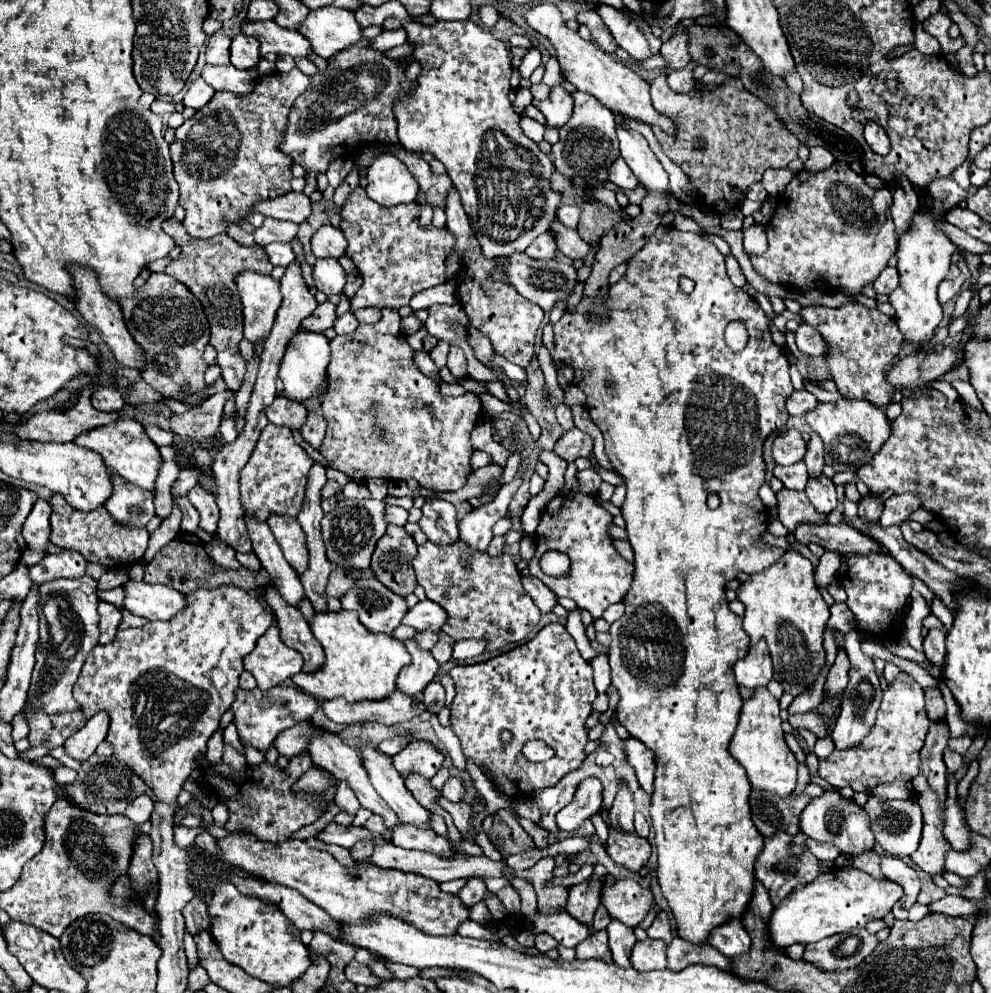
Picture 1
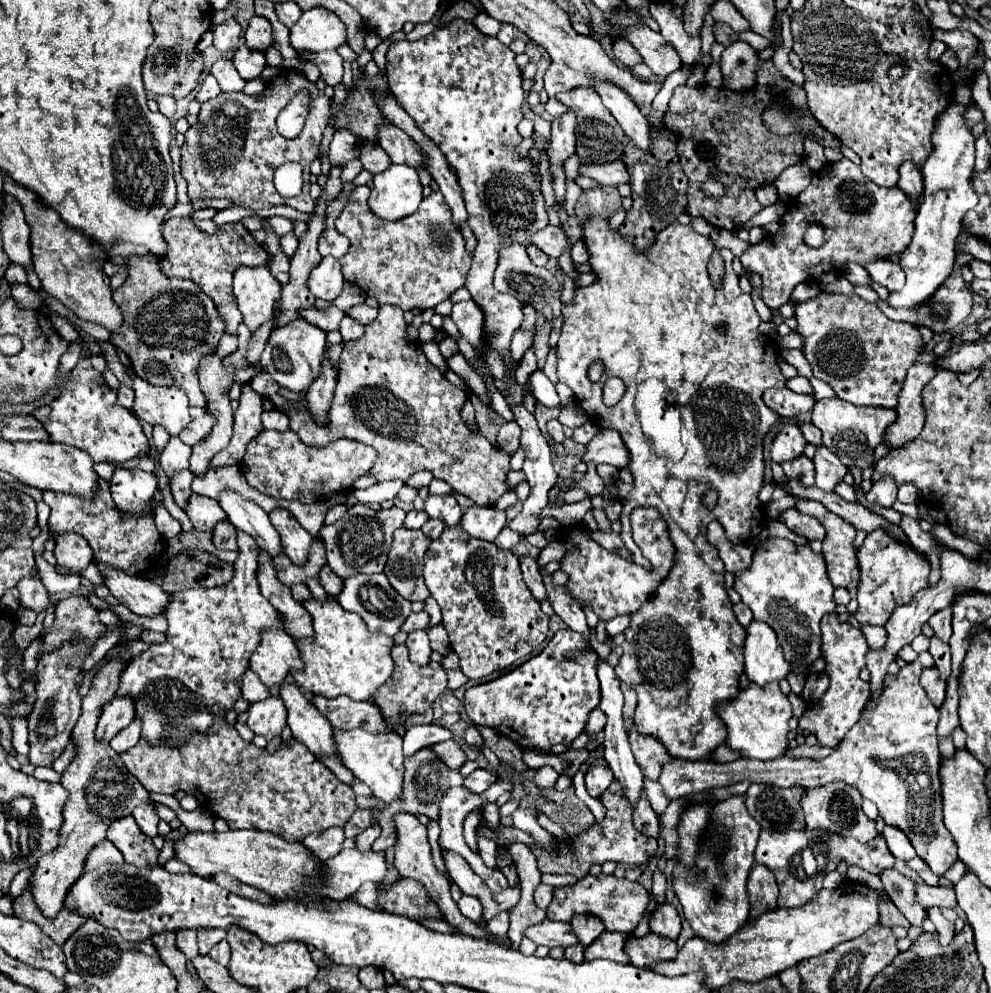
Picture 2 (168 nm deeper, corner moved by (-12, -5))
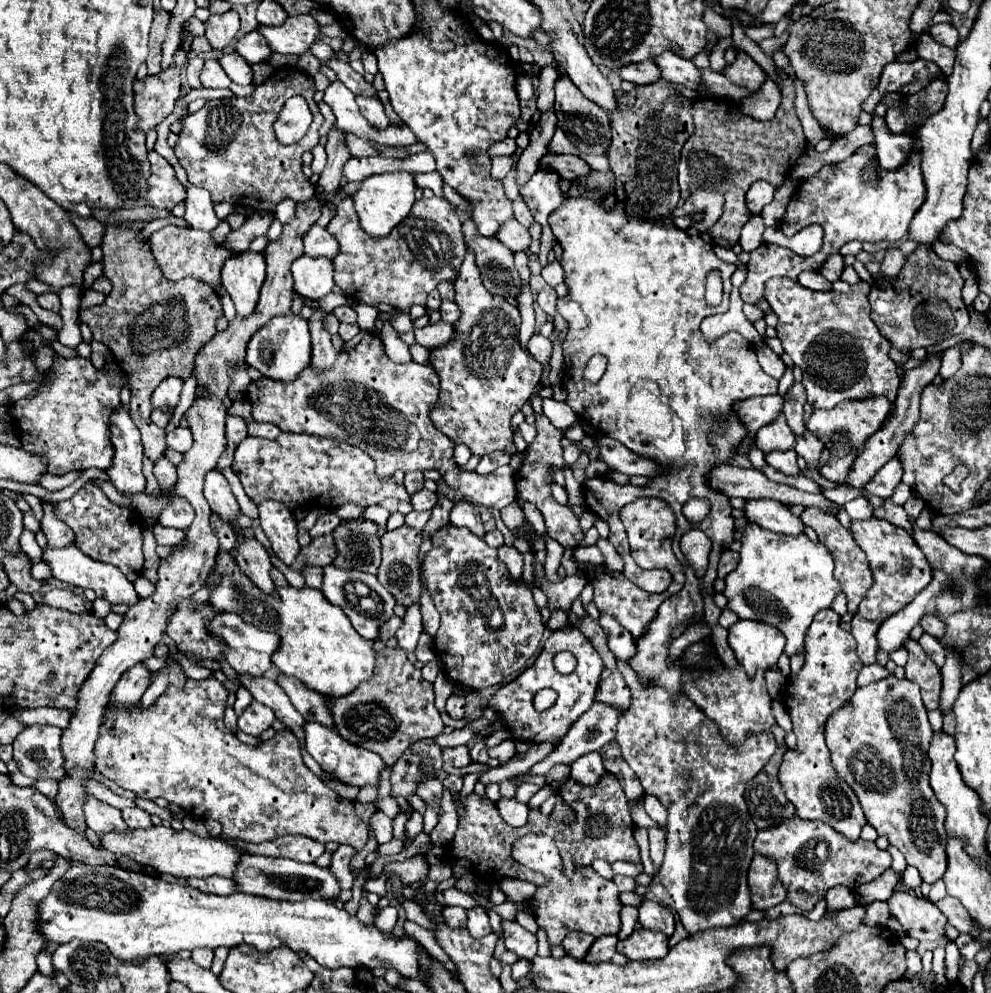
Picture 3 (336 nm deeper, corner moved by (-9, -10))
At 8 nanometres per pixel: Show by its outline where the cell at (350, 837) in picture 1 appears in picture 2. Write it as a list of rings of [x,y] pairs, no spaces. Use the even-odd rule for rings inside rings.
[[[329,828],[329,830],[323,830],[319,834],[317,832],[307,834],[301,840],[301,844],[307,848],[309,854],[323,860],[323,858],[331,858],[333,854],[339,854],[343,840],[345,840],[343,828]]]

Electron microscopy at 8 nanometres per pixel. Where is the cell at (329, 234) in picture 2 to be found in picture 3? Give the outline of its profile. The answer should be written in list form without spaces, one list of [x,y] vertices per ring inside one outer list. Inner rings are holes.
[[[320,225],[310,227],[304,235],[304,253],[310,257],[328,257],[332,259],[338,255],[338,241]]]

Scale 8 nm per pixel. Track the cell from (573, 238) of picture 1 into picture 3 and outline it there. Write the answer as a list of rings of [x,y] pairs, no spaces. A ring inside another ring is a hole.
[[[516,219],[506,221],[498,229],[496,239],[500,239],[512,251],[526,251],[526,253],[530,251],[530,243],[532,243],[532,237],[530,237],[528,227],[522,227]]]

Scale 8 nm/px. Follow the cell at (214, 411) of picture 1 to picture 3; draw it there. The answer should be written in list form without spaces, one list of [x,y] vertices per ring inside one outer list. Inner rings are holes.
[[[180,423],[168,437],[166,437],[166,443],[168,447],[180,451],[180,453],[186,453],[190,447],[192,447],[192,433],[190,429],[186,427],[186,423]]]

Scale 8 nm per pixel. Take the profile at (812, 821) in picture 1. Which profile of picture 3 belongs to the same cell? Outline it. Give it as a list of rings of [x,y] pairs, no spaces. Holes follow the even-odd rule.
[[[822,609],[808,633],[806,633],[806,661],[800,673],[788,681],[784,693],[784,705],[790,713],[794,733],[798,737],[798,745],[794,751],[784,753],[784,761],[780,765],[780,785],[784,787],[786,799],[796,807],[796,815],[800,819],[822,819],[822,823],[840,831],[850,841],[860,839],[860,831],[866,825],[862,807],[852,791],[852,787],[842,781],[832,763],[826,747],[826,721],[838,707],[844,707],[858,689],[856,675],[862,669],[862,661],[856,655],[856,641],[850,631],[840,627],[840,615],[832,609]]]

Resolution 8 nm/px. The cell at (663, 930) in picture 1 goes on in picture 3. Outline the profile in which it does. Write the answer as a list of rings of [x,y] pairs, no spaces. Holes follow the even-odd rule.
[[[644,899],[644,903],[638,907],[638,911],[640,911],[638,923],[642,927],[654,929],[654,931],[660,931],[660,933],[672,937],[672,933],[674,933],[674,915],[668,907],[664,907],[656,901]]]

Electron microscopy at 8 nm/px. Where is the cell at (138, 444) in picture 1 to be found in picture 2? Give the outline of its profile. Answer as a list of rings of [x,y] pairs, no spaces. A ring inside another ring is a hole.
[[[87,358],[79,360],[69,372],[69,382],[49,404],[35,408],[33,416],[43,424],[49,434],[49,442],[61,442],[87,452],[93,462],[121,464],[137,454],[147,454],[147,438],[131,410],[117,404],[117,390],[109,388],[101,372],[93,370]]]

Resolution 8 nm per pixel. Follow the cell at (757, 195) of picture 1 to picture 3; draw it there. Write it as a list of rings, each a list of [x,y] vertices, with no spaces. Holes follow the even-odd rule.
[[[758,181],[758,183],[750,185],[748,195],[746,195],[746,205],[752,211],[752,215],[760,215],[762,207],[774,199],[774,191],[776,189],[766,181]]]

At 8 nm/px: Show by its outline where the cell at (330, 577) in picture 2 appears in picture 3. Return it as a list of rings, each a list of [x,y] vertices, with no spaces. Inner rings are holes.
[[[306,567],[302,571],[302,575],[304,575],[308,587],[312,587],[312,589],[320,589],[322,587],[322,567]]]

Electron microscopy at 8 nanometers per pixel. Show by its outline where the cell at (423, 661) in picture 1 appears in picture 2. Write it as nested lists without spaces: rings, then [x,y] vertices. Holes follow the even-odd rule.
[[[413,630],[407,634],[407,642],[405,646],[409,648],[409,658],[411,662],[419,664],[419,666],[427,666],[429,656],[431,656],[431,646],[429,646],[429,638],[425,630]]]

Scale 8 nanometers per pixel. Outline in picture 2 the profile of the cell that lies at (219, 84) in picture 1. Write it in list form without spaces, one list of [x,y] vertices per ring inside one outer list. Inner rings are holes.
[[[221,58],[211,66],[211,74],[217,78],[223,92],[241,92],[245,80],[237,74],[233,62],[229,58]]]

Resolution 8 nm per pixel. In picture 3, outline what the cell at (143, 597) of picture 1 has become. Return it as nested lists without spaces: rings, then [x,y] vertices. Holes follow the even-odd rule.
[[[64,547],[64,549],[46,549],[44,551],[44,561],[50,563],[52,567],[52,575],[60,581],[66,581],[66,583],[72,583],[76,587],[82,587],[82,589],[92,589],[100,599],[106,599],[110,605],[118,605],[118,603],[124,603],[128,607],[132,607],[134,603],[140,601],[134,585],[122,575],[122,571],[118,571],[114,565],[110,563],[100,563],[100,561],[94,561],[90,559],[86,553],[82,553],[78,547]]]

